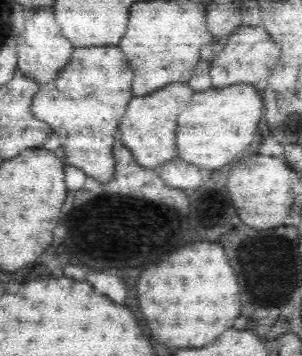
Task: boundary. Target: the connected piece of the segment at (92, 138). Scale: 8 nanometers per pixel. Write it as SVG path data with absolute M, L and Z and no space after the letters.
M77 47L65 71L61 71L57 79L41 87L33 97L35 117L55 129L61 139L67 163L79 167L88 177L101 183L107 183L115 171L113 145L117 127L121 123L121 117L125 115L125 105L133 97L131 81L133 69L129 67L129 61L123 57L123 51L119 47Z

